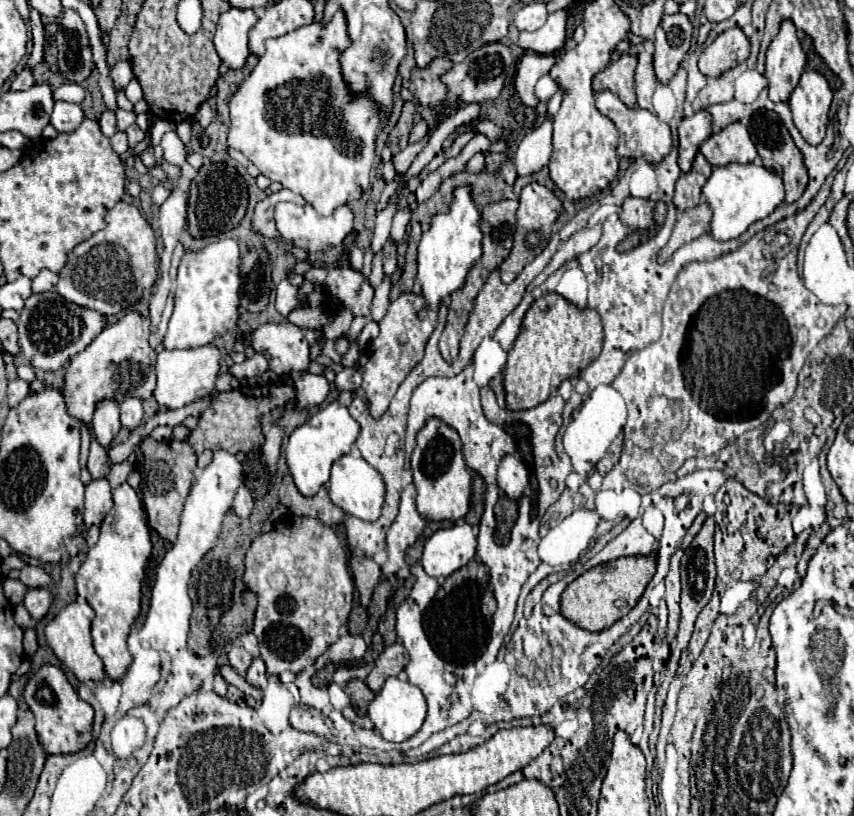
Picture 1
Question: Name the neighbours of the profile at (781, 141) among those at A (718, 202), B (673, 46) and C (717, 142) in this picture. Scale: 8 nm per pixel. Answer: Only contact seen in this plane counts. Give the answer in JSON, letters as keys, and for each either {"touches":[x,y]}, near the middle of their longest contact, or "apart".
{"A":{"touches":[777,175]},"B":"apart","C":{"touches":[752,140]}}

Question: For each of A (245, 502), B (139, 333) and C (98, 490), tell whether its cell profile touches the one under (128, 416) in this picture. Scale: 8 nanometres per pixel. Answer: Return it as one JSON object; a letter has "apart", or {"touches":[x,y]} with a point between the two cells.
{"A":"apart","B":{"touches":[133,397]},"C":"apart"}

